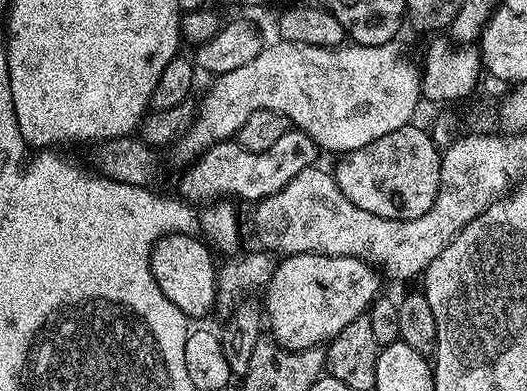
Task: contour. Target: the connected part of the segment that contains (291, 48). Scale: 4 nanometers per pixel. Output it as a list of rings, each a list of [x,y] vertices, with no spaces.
[[[280,40],[279,45],[268,44],[257,55],[257,59],[253,59],[249,63],[245,63],[245,67],[237,67],[236,69],[227,69],[220,72],[219,77],[211,85],[211,91],[204,97],[203,106],[198,106],[195,122],[192,123],[190,129],[187,130],[185,144],[194,151],[202,151],[211,145],[217,144],[219,141],[232,140],[238,134],[239,129],[245,123],[245,119],[249,119],[249,115],[253,115],[253,111],[261,111],[262,109],[272,109],[281,115],[285,115],[291,120],[292,126],[296,129],[302,129],[314,139],[316,146],[320,150],[328,149],[334,155],[342,155],[353,151],[357,147],[365,147],[369,143],[373,143],[373,139],[381,139],[381,135],[389,135],[389,131],[397,131],[401,127],[412,124],[415,108],[421,102],[421,69],[418,64],[415,65],[407,57],[399,57],[399,53],[394,48],[394,44],[386,45],[357,45],[354,43],[344,43],[337,49],[326,49],[325,47],[313,47],[312,45],[299,45],[298,43],[289,43]]]

